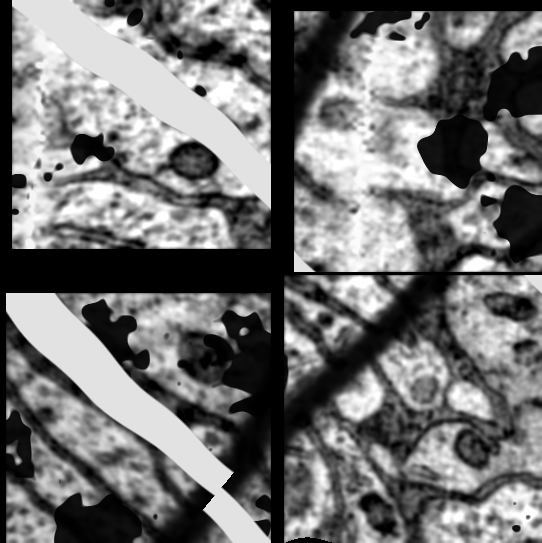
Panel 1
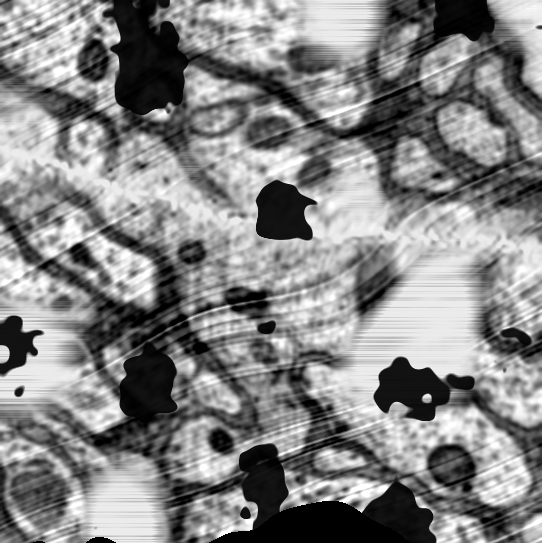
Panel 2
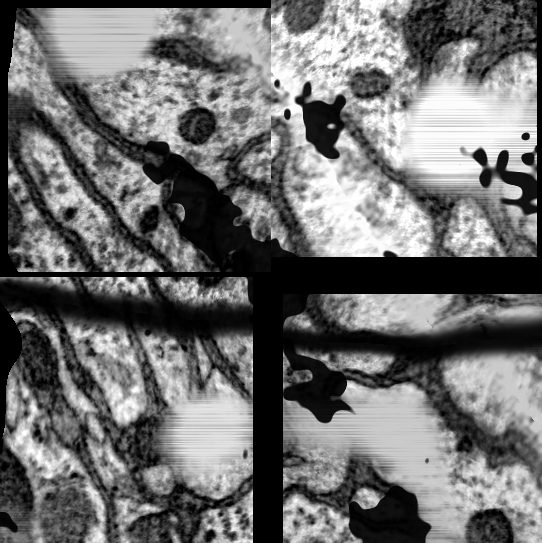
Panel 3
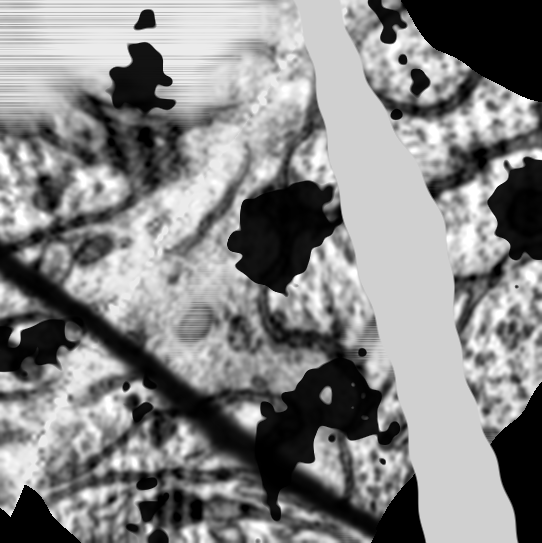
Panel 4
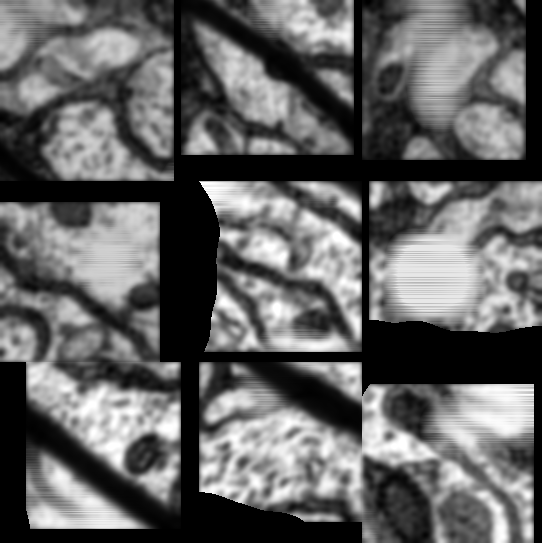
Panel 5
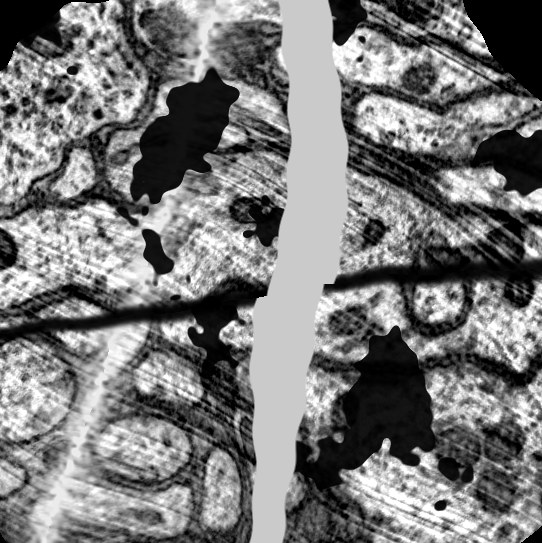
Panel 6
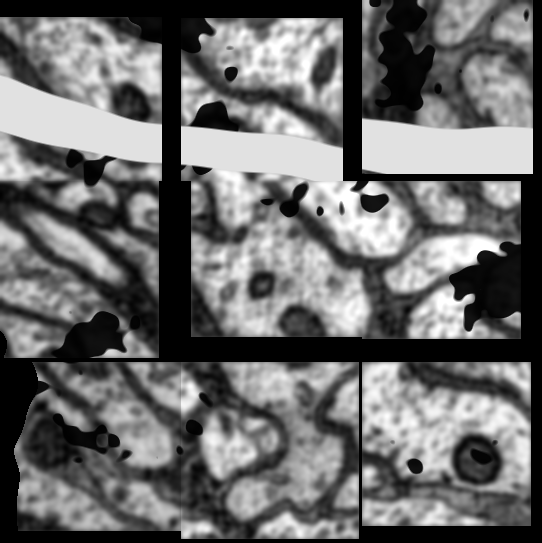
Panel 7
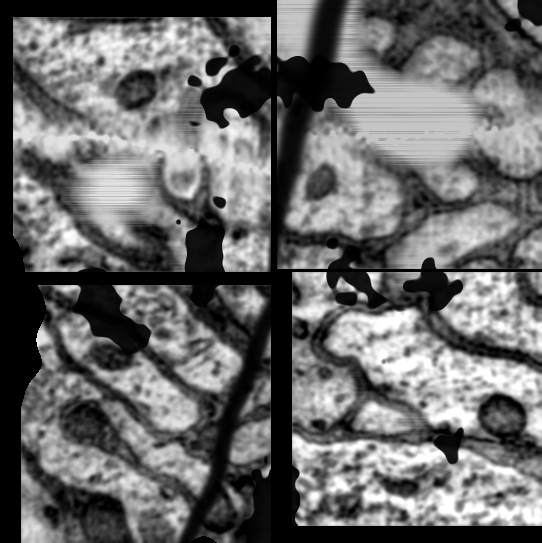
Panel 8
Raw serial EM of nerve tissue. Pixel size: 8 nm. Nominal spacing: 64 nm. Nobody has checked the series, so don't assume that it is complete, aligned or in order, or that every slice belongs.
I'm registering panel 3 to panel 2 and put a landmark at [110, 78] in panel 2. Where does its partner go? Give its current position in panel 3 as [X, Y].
[216, 138]

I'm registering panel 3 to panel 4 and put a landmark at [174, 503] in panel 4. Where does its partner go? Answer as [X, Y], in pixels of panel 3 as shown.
[40, 354]

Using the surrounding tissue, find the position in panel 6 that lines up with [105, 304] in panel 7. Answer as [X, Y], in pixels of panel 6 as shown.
[441, 155]

